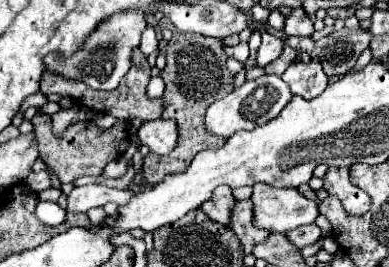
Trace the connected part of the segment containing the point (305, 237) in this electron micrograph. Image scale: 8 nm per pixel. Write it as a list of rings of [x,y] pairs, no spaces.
[[[304,225],[304,227],[296,227],[296,229],[292,229],[292,231],[288,231],[286,233],[286,237],[296,245],[296,247],[306,247],[306,245],[312,245],[312,243],[316,243],[320,237],[322,237],[322,233],[320,233],[320,229],[318,229],[318,225]]]

